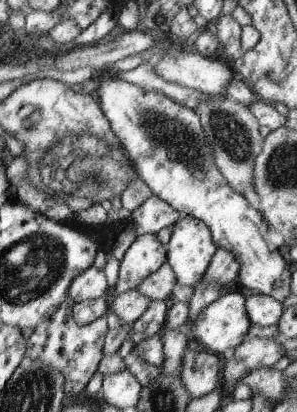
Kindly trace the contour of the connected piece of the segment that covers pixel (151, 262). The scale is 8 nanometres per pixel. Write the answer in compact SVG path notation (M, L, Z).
M142 234L129 245L118 266L114 295L135 290L137 285L166 263L165 245L157 241L156 234Z

